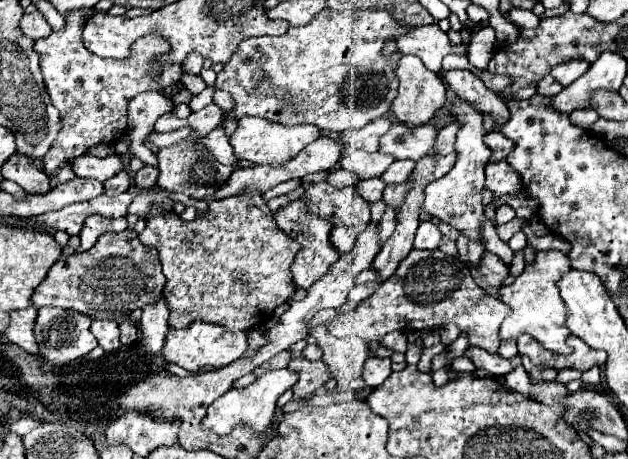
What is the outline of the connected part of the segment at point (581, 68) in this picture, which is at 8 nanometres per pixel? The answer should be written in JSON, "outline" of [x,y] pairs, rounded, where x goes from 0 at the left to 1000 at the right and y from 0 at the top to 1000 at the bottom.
{"outline":[[[909,131],[900,139],[887,139],[877,148],[877,166],[893,183],[893,187],[906,187],[909,179],[916,179],[922,166],[928,166],[938,153],[938,135],[932,131]]]}

